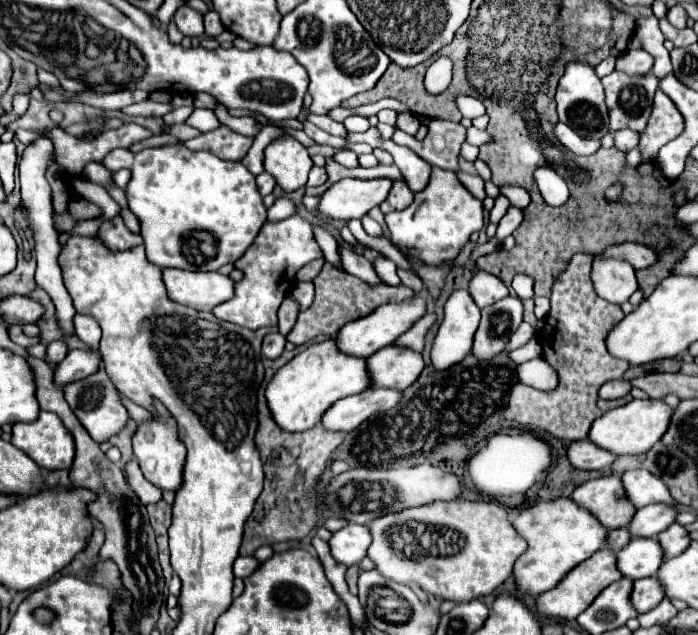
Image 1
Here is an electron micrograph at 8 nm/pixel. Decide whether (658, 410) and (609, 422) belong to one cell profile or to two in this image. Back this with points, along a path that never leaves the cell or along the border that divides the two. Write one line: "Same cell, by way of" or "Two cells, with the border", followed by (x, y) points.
Same cell, by way of (634, 424)

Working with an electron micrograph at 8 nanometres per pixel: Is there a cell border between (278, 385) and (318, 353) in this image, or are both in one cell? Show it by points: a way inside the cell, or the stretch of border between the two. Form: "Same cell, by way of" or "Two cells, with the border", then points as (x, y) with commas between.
Same cell, by way of (305, 379)

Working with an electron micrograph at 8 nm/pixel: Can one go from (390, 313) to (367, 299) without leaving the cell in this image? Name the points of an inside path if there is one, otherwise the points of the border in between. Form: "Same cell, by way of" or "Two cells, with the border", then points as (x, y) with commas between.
Two cells, with the border (332, 338), (345, 324), (359, 318), (364, 318), (385, 304), (404, 302), (416, 296)

